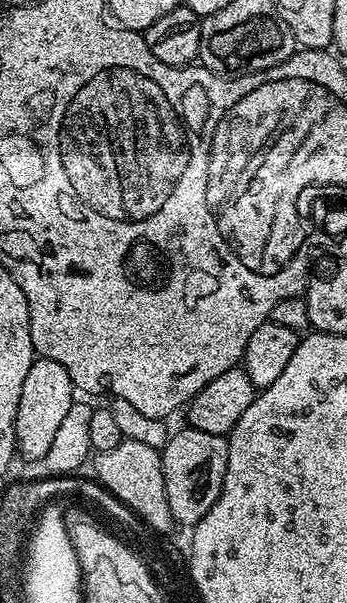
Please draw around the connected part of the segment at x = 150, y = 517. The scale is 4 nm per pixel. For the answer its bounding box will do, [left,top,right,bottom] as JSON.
[95,439,174,532]

